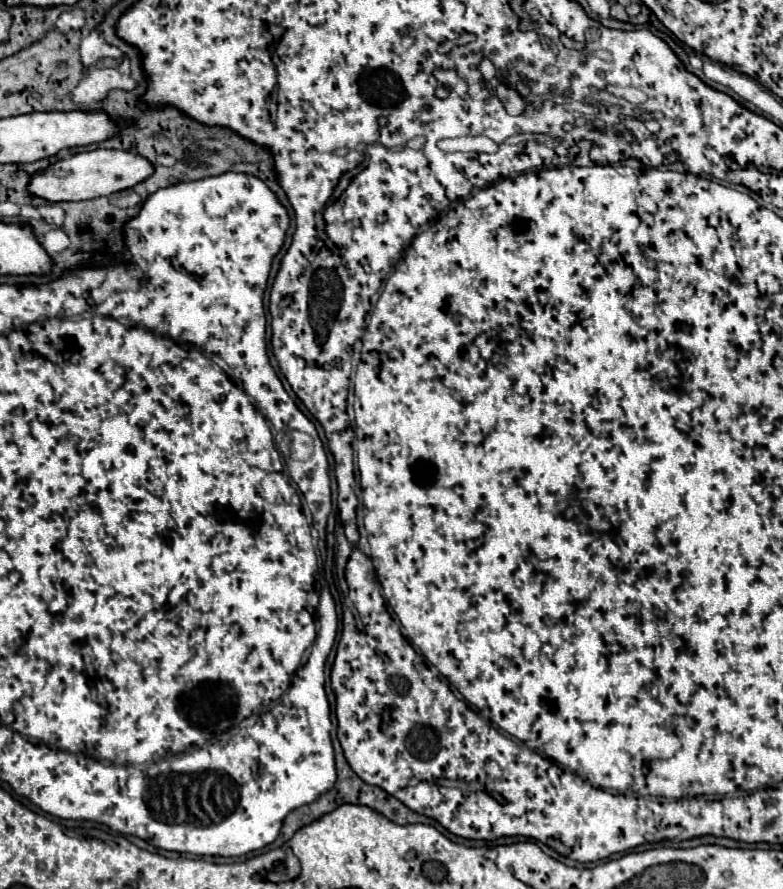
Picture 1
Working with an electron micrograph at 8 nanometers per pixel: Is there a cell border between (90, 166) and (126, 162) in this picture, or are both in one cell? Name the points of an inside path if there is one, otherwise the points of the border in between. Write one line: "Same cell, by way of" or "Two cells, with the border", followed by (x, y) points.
Same cell, by way of (108, 165)

